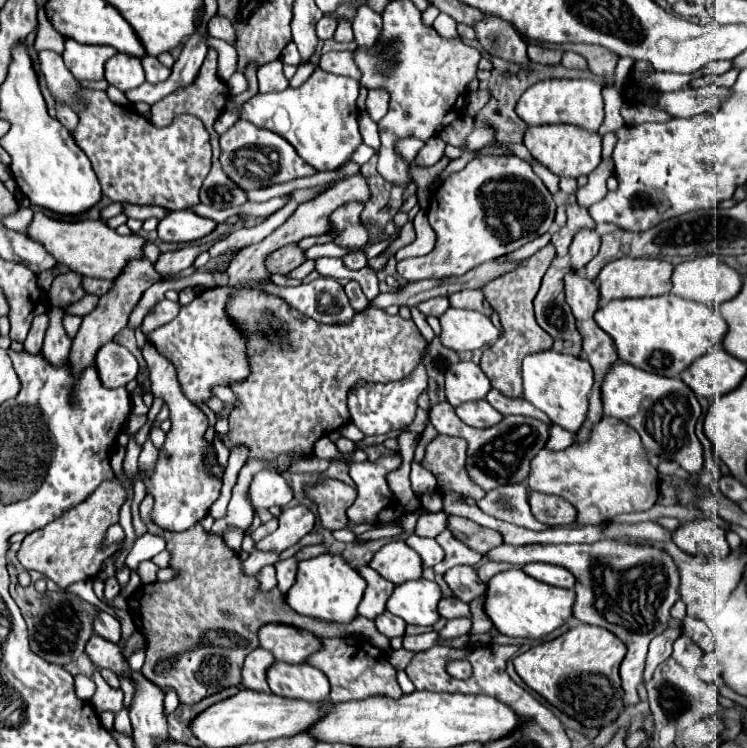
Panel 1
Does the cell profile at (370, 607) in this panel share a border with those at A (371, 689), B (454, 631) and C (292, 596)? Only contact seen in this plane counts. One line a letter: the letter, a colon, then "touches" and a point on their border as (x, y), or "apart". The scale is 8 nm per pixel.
A: apart
B: apart
C: touches (363, 591)

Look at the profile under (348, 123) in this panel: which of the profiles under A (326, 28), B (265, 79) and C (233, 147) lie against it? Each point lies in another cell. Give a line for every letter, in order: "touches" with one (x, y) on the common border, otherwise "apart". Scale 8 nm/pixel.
A: apart
B: touches (273, 91)
C: touches (283, 138)

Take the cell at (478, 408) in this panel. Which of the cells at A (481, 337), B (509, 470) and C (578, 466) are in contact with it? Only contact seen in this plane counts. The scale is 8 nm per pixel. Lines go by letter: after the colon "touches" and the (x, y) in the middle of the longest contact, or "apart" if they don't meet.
A: apart
B: touches (471, 425)
C: apart

